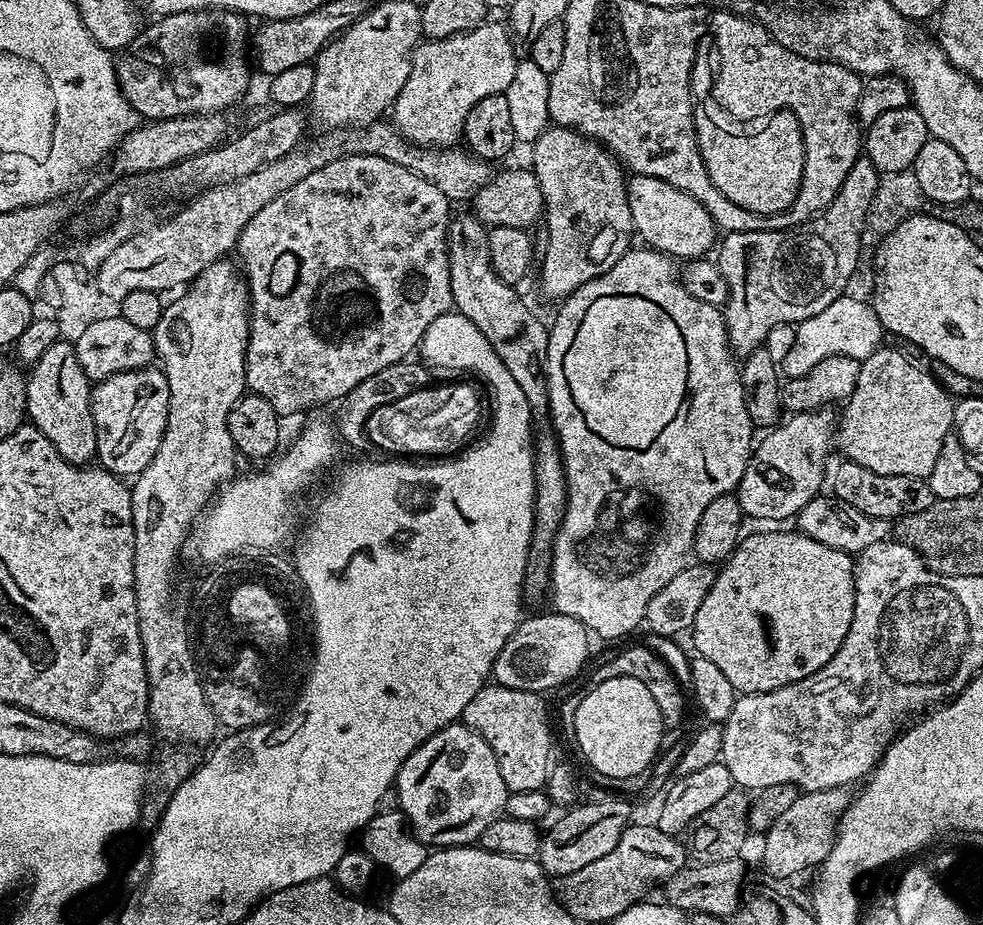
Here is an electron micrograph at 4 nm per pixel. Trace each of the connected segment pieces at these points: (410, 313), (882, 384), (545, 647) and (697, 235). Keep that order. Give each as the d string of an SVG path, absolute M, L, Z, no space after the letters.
M344 156L341 160L322 166L322 170L314 170L307 178L302 178L290 190L278 194L242 230L236 239L235 255L240 255L243 275L248 285L250 301L250 319L248 322L248 345L246 346L246 378L248 388L255 395L266 398L270 406L274 406L277 416L287 418L304 412L307 408L316 408L319 404L339 402L358 382L378 374L378 370L386 370L386 366L394 366L400 360L408 360L411 352L415 353L420 346L421 338L426 334L430 322L443 312L453 307L450 290L450 262L448 261L448 216L450 201L434 186L434 182L426 182L424 176L406 170L406 166L398 166L398 162L390 162L377 156Z
M881 346L876 349L874 354L870 354L865 360L860 361L860 373L858 374L858 386L854 386L854 394L849 400L843 401L842 409L844 413L839 413L838 423L834 428L834 444L840 448L840 456L845 460L853 460L858 462L858 466L866 466L866 470L874 470L874 474L906 474L907 476L923 476L928 477L930 470L934 470L934 461L938 459L938 454L942 450L942 442L946 442L946 438L953 435L954 421L956 418L956 410L954 407L953 397L949 395L939 382L932 376L927 367L919 368L910 357L904 352L899 352L896 348L887 348Z
M547 610L541 616L521 619L514 634L496 655L491 679L497 684L526 690L537 694L548 694L551 688L560 688L572 680L584 668L588 660L590 633L582 622L555 610Z
M635 174L627 177L628 182L628 201L630 202L630 218L637 237L640 236L645 245L655 248L656 251L664 253L666 256L681 258L688 262L693 258L704 258L709 255L708 251L713 251L714 245L718 240L718 229L716 223L712 221L712 215L690 194L670 186L670 182L662 182L662 178L650 178L649 176L637 176Z

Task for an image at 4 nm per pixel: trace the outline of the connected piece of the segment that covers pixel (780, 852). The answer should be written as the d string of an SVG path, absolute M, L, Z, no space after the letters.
M847 787L821 792L800 792L796 801L763 833L764 868L772 876L796 876L807 868L819 869L836 841L836 826L848 808L850 792Z

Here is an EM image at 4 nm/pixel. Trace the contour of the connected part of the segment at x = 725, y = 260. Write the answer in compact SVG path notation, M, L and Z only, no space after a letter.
M861 158L850 166L850 174L846 174L842 190L838 190L834 202L806 223L777 232L730 232L719 241L720 257L716 256L714 261L722 270L722 278L726 278L728 287L728 301L722 305L722 315L728 331L728 346L737 357L749 356L755 348L761 347L774 326L801 324L806 318L814 318L814 314L826 310L832 300L844 295L851 275L862 260L860 246L865 224L881 177L872 161Z

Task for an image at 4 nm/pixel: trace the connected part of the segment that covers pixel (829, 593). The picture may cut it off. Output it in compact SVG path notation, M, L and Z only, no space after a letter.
M799 530L792 532L756 532L753 536L745 535L731 556L724 561L722 567L717 571L714 586L710 586L710 594L706 594L706 602L698 609L690 629L692 644L695 651L702 658L710 658L726 678L730 678L730 686L734 686L737 693L747 694L750 692L769 692L778 690L782 686L790 686L826 666L834 654L842 646L846 638L846 630L850 630L850 622L854 618L854 574L856 566L853 557L842 550L834 550L830 546L824 546L822 542L816 542L814 538L804 536Z

